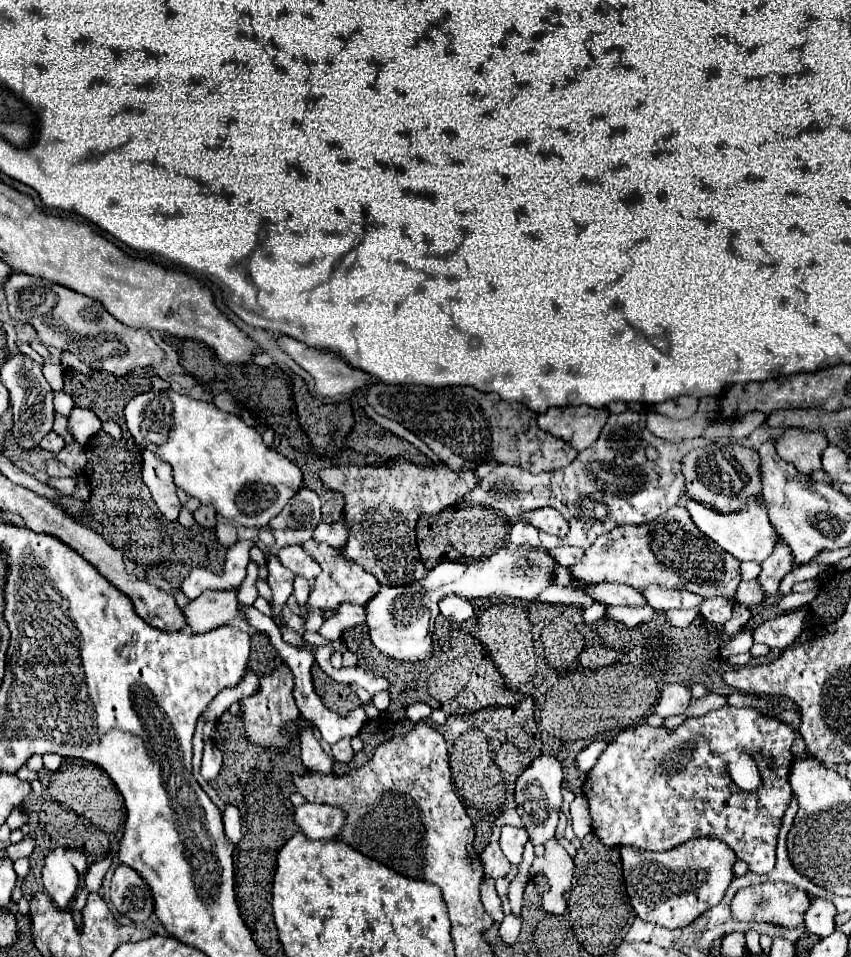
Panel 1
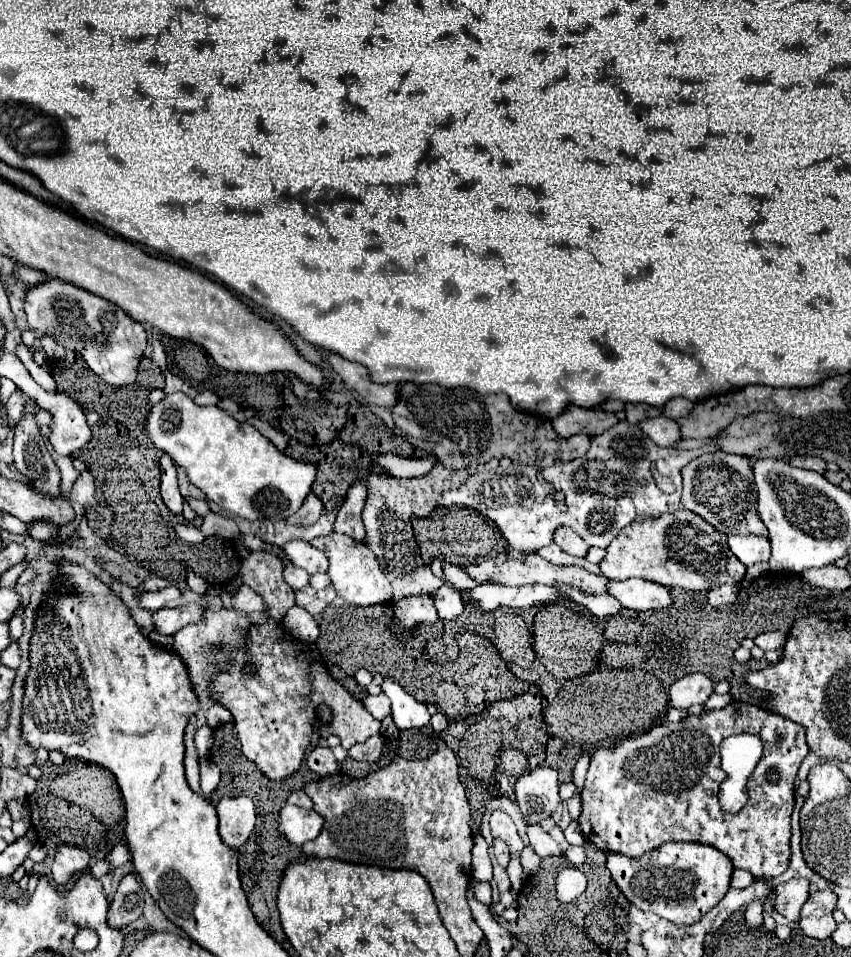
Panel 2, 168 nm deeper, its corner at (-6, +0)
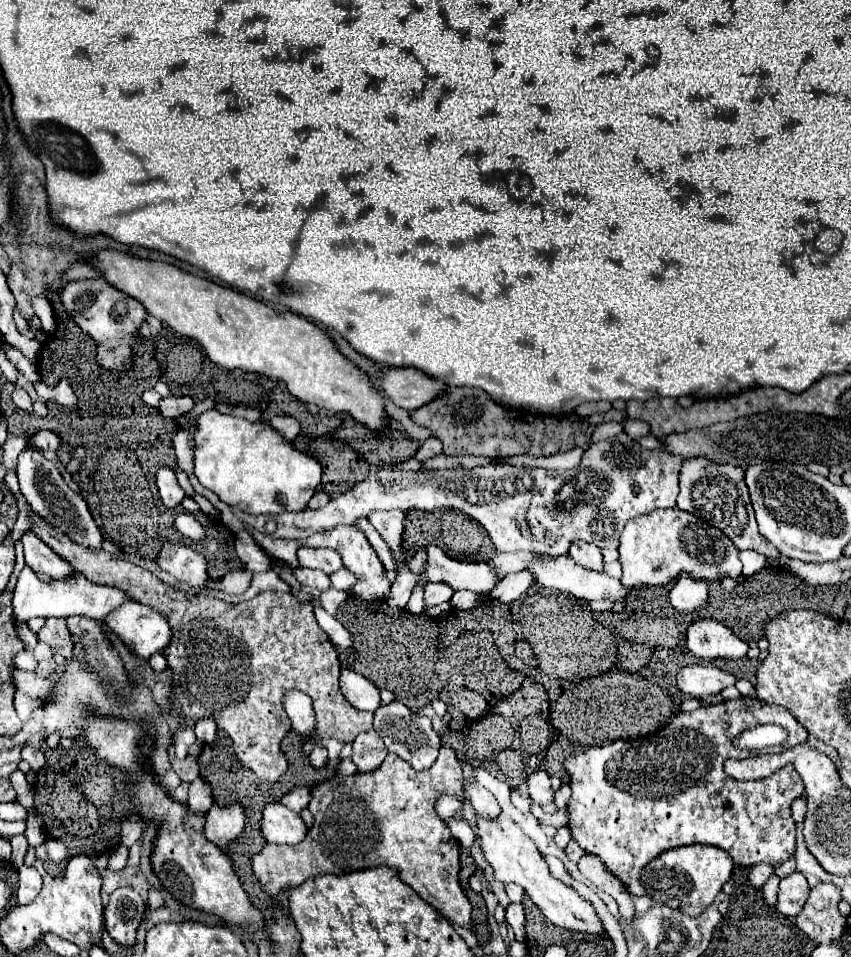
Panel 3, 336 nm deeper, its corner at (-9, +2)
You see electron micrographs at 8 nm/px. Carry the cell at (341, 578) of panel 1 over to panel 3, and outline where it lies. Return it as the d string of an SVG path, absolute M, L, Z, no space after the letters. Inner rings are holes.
M337 525L333 529L327 529L327 531L321 531L321 533L315 533L303 541L299 541L301 545L305 547L329 547L329 549L335 549L341 553L343 557L343 563L345 563L345 569L349 569L351 573L355 573L357 577L357 585L351 589L351 595L363 599L363 601L373 601L373 599L385 599L389 595L389 581L385 579L383 575L383 565L377 557L377 553L373 551L371 543L367 541L365 533L355 527L355 525Z

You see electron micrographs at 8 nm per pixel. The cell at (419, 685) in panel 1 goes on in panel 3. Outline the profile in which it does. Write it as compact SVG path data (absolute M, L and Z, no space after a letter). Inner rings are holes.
M347 597L337 609L337 619L351 633L351 641L357 651L357 661L353 669L357 673L373 681L379 689L389 689L393 693L403 691L399 701L409 709L411 703L415 703L415 711L429 703L429 687L433 687L435 699L437 687L437 699L443 699L447 703L447 713L453 717L453 731L463 729L465 725L477 721L481 715L487 715L497 701L521 687L523 679L531 675L531 669L537 669L535 677L531 679L539 683L537 657L527 657L525 649L521 649L521 641L505 641L505 605L497 601L483 601L479 607L469 611L451 609L447 611L447 617L441 619L425 619L405 609L389 607L387 601L365 603L357 597Z

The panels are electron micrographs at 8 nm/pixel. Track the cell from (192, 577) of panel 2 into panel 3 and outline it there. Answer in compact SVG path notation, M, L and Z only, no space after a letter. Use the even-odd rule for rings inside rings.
M165 543L155 561L163 571L173 575L181 583L187 583L191 587L205 587L207 583L205 557L185 545Z

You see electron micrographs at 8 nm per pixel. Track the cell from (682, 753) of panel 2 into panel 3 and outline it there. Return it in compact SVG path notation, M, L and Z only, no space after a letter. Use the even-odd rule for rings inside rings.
M739 697L735 701L723 701L719 705L707 705L707 707L699 707L697 711L693 713L679 713L667 727L655 731L653 735L645 735L645 737L639 737L639 739L619 739L619 741L613 741L605 747L589 747L587 751L583 753L573 753L565 759L565 769L569 773L569 785L571 785L571 799L567 801L567 813L569 813L569 831L571 831L571 837L573 841L579 843L579 847L585 851L585 853L591 853L595 857L599 857L603 861L603 865L607 867L607 871L611 875L615 875L621 885L631 893L631 895L647 895L643 885L639 883L639 875L641 875L641 869L653 861L659 853L665 853L667 849L675 849L675 847L683 847L683 845L693 845L693 843L703 843L703 845L715 845L715 847L721 847L725 849L731 859L737 863L737 865L743 865L743 867L751 867L755 863L769 863L769 865L775 865L775 863L781 863L785 859L791 859L795 855L795 823L791 819L791 803L799 797L805 795L805 789L803 789L803 781L801 777L795 773L793 765L785 765L781 769L777 769L773 775L769 775L767 779L759 779L759 781L737 781L733 777L729 777L725 771L723 771L723 763L727 759L733 757L733 737L737 737L737 733L743 733L745 729L753 729L757 725L765 725L765 723L775 723L775 725L781 725L789 731L785 743L781 745L773 745L769 747L771 753L783 753L787 747L793 747L797 743L805 743L807 741L807 731L799 725L799 721L783 707L777 707L777 705L767 705L759 699L753 699L753 697Z

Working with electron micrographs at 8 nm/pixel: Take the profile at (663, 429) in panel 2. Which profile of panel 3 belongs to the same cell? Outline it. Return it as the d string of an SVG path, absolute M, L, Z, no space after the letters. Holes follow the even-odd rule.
M627 419L627 421L623 423L623 431L625 431L629 437L633 437L633 439L643 437L643 435L649 435L649 427L645 425L645 421L635 421L635 419Z

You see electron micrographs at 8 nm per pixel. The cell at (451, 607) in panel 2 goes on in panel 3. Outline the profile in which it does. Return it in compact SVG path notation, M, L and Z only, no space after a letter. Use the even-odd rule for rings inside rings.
M427 583L425 593L423 593L423 603L425 603L425 607L447 603L453 597L453 593L455 591L445 583Z

